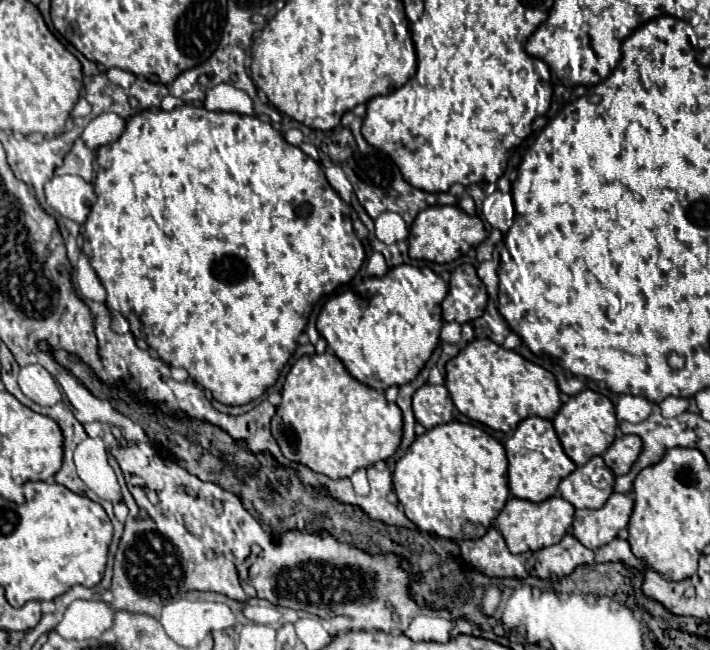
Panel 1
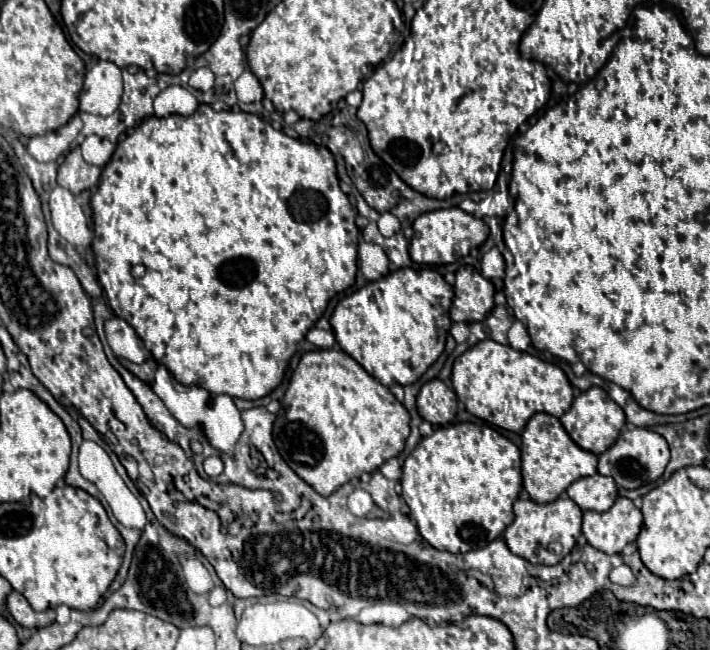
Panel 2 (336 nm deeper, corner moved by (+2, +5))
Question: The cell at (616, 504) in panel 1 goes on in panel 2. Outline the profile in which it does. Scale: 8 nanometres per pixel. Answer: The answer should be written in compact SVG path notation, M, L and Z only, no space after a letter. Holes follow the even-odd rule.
M619 497L609 511L583 513L583 535L597 551L613 555L637 539L641 523L643 515L635 503L627 497Z

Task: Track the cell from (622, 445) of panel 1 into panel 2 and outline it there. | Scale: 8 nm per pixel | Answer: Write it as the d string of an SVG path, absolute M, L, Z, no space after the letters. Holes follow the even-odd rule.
M627 427L621 431L619 439L605 453L599 455L597 471L601 475L613 477L619 487L637 489L645 483L659 479L663 475L667 461L669 461L669 447L667 447L667 441L659 433L643 429L643 427Z

